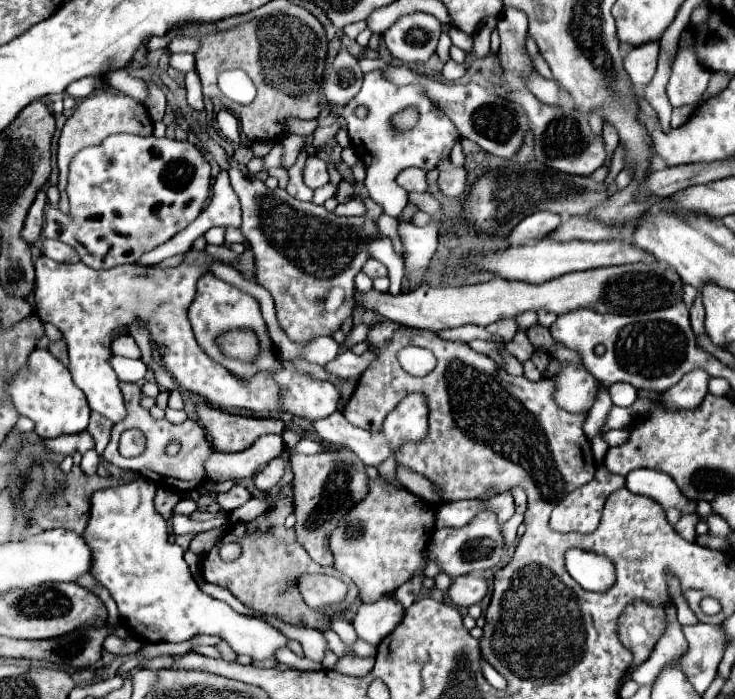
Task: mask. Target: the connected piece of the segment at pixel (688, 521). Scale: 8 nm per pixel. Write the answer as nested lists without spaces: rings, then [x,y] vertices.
[[[683,513],[681,517],[679,517],[679,521],[673,525],[673,529],[683,537],[683,539],[689,539],[689,541],[695,541],[695,523],[699,521],[699,517],[697,515],[687,515],[687,513]]]

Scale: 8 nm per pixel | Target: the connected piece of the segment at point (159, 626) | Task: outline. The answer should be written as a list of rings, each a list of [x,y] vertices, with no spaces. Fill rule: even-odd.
[[[135,479],[127,485],[119,487],[107,487],[103,491],[97,491],[97,495],[91,499],[91,519],[85,531],[85,539],[93,551],[93,569],[91,575],[103,583],[111,597],[117,603],[119,615],[129,635],[135,639],[145,639],[143,643],[181,643],[191,639],[193,635],[205,633],[205,635],[217,635],[229,643],[229,647],[235,653],[251,655],[253,659],[269,659],[279,647],[287,645],[287,637],[281,635],[277,629],[267,625],[261,619],[245,617],[235,613],[227,603],[217,601],[209,595],[205,595],[197,581],[193,581],[193,575],[183,559],[183,549],[177,543],[169,543],[167,537],[167,521],[155,511],[153,499],[157,493],[157,483],[151,483],[149,479]]]

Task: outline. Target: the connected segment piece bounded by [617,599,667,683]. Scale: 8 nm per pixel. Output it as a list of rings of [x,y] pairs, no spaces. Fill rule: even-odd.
[[[635,599],[625,607],[617,621],[619,641],[633,653],[633,662],[627,670],[623,683],[631,679],[633,671],[649,659],[655,643],[665,631],[665,611],[647,601]]]

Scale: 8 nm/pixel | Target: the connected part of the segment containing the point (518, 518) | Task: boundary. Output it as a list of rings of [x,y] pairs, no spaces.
[[[513,515],[513,517],[501,527],[503,539],[505,539],[505,545],[507,545],[507,547],[517,539],[517,527],[521,525],[521,521],[523,521],[523,515]]]

